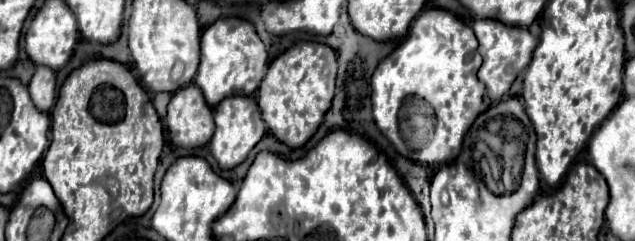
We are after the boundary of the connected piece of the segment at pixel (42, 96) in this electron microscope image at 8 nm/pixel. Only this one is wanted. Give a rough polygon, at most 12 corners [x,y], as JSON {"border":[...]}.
{"border":[[36,67],[28,85],[34,105],[48,113],[56,101],[56,75]]}

